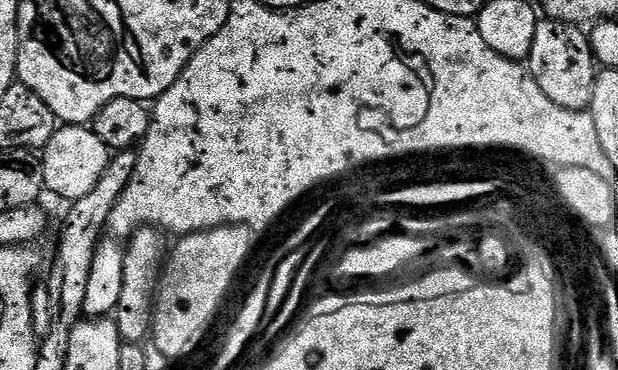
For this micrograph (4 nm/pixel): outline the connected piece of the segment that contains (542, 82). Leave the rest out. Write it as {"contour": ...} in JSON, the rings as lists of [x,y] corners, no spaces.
{"contour":[[[542,17],[535,28],[535,44],[527,59],[530,76],[543,88],[547,100],[555,100],[559,108],[588,111],[593,105],[593,93],[599,73],[599,63],[593,56],[593,44],[580,25]]]}

